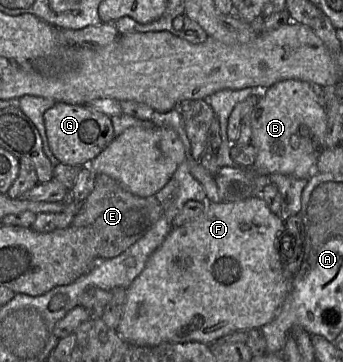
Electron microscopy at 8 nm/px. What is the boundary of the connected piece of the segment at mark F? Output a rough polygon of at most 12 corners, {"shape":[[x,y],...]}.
{"shape":[[209,202],[126,289],[129,345],[212,345],[291,291],[285,221]]}

